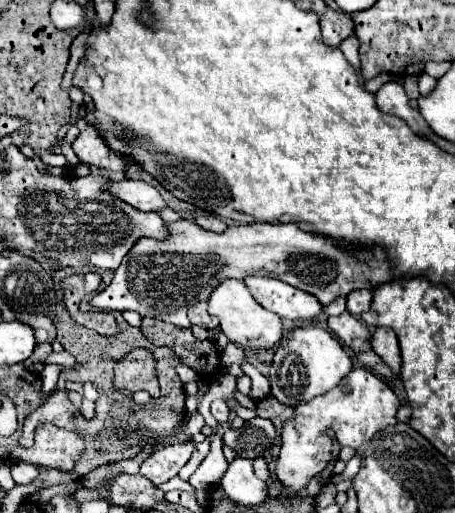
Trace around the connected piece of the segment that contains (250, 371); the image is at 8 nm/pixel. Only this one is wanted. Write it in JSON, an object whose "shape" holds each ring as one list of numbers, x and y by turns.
{"shape":[[246,361,242,363,241,368,251,378,253,385,251,387,250,398,254,402,261,401,270,395,270,384,266,377]]}

